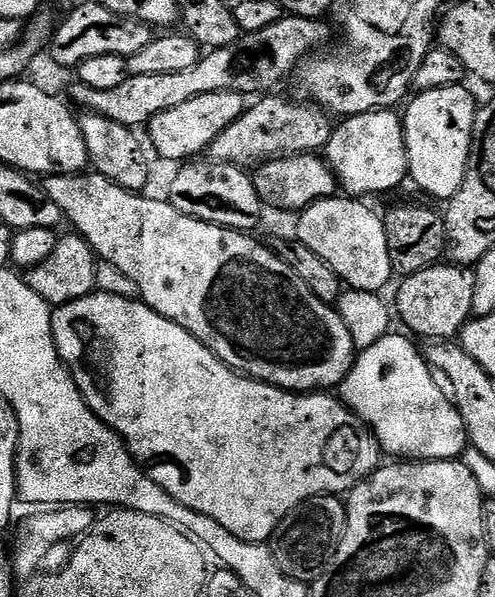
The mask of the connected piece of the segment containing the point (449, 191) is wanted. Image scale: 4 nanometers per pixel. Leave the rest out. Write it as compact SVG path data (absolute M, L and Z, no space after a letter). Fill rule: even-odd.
M466 86L419 92L405 105L402 131L406 133L408 176L422 192L448 202L458 193L466 177L470 140L474 137L476 103Z

